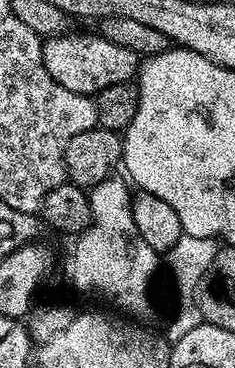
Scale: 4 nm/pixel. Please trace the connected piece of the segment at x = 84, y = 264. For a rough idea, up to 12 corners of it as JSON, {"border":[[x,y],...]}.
{"border":[[123,180],[92,186],[72,281],[132,319],[161,258]]}

